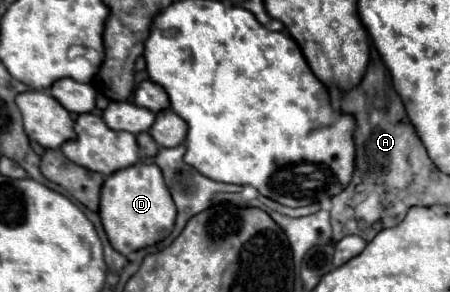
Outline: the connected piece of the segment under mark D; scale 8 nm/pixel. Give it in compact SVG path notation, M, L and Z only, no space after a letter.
M131 165L109 175L101 187L99 217L103 221L107 239L115 251L129 255L167 237L175 223L175 203L163 183L163 175L155 165Z

